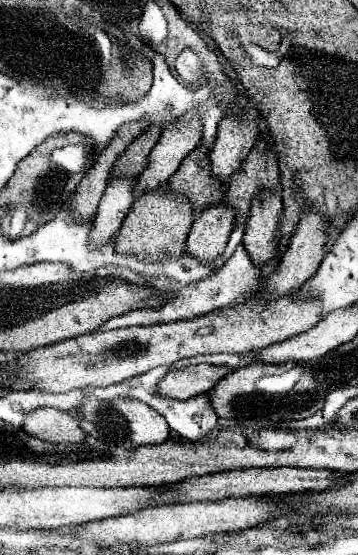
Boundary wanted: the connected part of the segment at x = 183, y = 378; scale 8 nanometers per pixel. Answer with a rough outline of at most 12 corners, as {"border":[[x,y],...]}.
{"border":[[225,365],[173,369],[157,393],[189,399],[207,393],[227,373]]}

